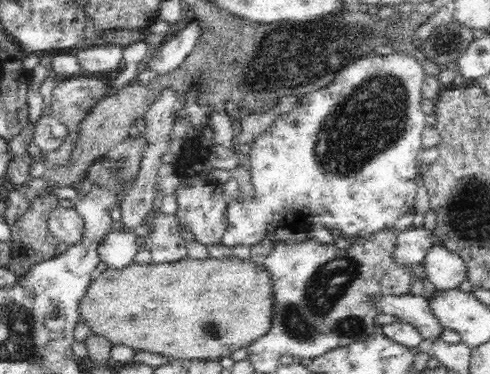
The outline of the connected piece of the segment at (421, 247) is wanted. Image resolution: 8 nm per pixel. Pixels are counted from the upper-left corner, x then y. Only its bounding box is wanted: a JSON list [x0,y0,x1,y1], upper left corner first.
[396,224,434,267]

